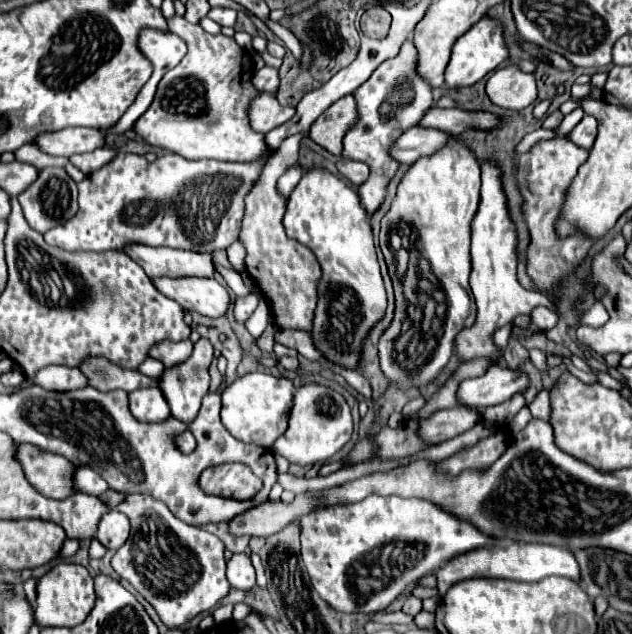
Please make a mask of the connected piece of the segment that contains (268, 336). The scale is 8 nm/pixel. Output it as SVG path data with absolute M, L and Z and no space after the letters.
M273 319L269 321L269 327L265 329L265 333L257 339L257 347L261 349L261 351L265 351L265 353L271 353L273 351L273 345L275 345L275 341L273 341L273 335L277 333L277 327L273 327Z

